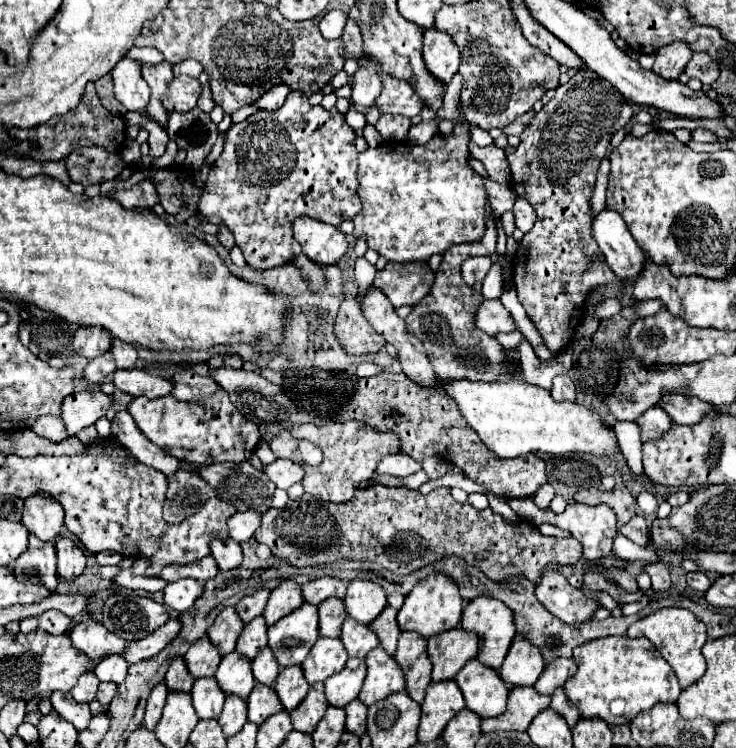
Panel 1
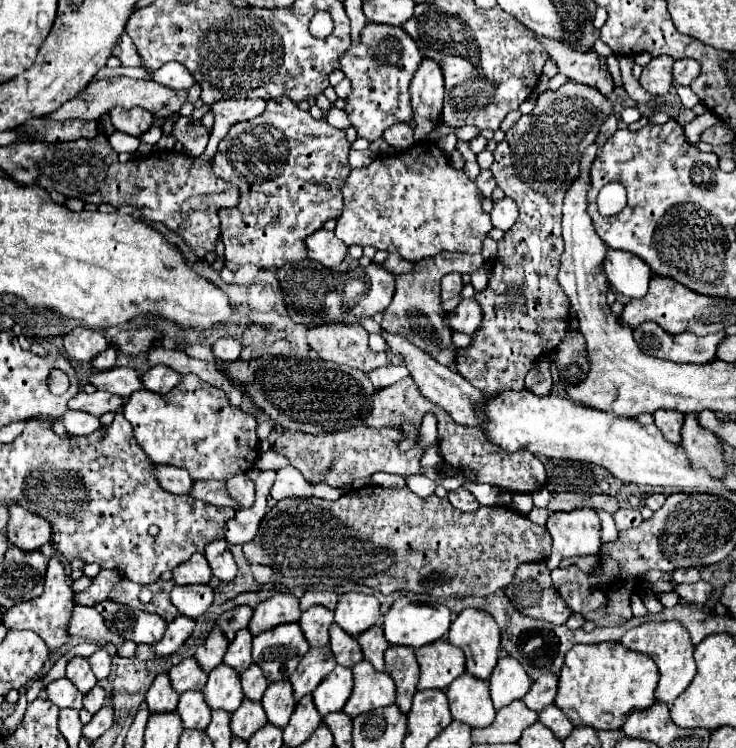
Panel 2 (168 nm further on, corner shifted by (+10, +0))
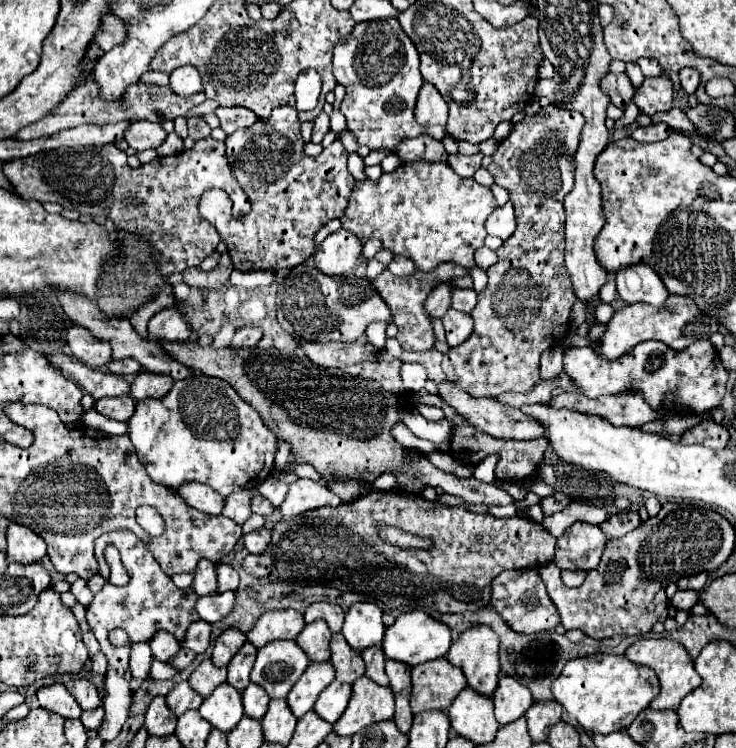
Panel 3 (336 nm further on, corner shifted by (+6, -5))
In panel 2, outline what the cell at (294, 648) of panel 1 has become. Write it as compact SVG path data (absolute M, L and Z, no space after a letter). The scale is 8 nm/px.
M280 624L254 636L252 660L264 670L264 676L274 680L286 680L308 652L308 642L300 630L300 624Z

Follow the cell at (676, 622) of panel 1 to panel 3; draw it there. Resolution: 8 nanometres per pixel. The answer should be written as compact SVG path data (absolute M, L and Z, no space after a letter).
M640 639L632 647L628 647L624 655L632 663L650 667L660 679L660 693L656 699L652 699L650 709L678 709L680 701L700 685L700 675L696 673L686 649L682 649L682 645L672 639Z

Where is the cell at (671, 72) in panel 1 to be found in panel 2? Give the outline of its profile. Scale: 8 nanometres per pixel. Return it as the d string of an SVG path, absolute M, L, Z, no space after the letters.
M656 56L650 60L648 66L644 66L640 84L646 92L652 96L664 96L672 86L672 64L674 60L670 56Z

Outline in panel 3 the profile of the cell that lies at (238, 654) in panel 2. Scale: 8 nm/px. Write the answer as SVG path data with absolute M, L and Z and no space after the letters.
M244 643L242 649L232 657L232 661L228 663L228 683L238 689L238 691L244 691L246 685L250 683L250 669L254 665L254 659L256 659L256 647L252 643Z

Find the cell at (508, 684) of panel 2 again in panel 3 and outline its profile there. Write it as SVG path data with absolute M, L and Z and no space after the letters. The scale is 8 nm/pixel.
M500 677L492 701L496 707L496 721L500 725L516 721L534 705L532 693L516 677Z

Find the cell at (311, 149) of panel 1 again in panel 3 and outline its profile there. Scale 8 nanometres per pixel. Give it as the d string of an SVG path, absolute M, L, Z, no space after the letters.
M276 107L272 111L270 119L260 119L248 129L238 129L236 133L226 137L226 155L228 163L234 169L234 177L238 179L244 193L250 197L252 211L242 217L230 221L228 225L218 225L218 217L210 215L210 209L199 209L202 218L209 221L220 233L222 241L228 245L228 253L232 257L232 263L238 271L250 271L250 269L286 269L296 267L312 257L314 253L314 235L316 231L326 225L332 219L338 219L344 215L350 189L354 189L356 181L350 175L346 167L346 149L340 139L336 139L330 147L326 147L318 157L308 157L304 153L304 141L300 135L300 121L298 111L294 107Z

